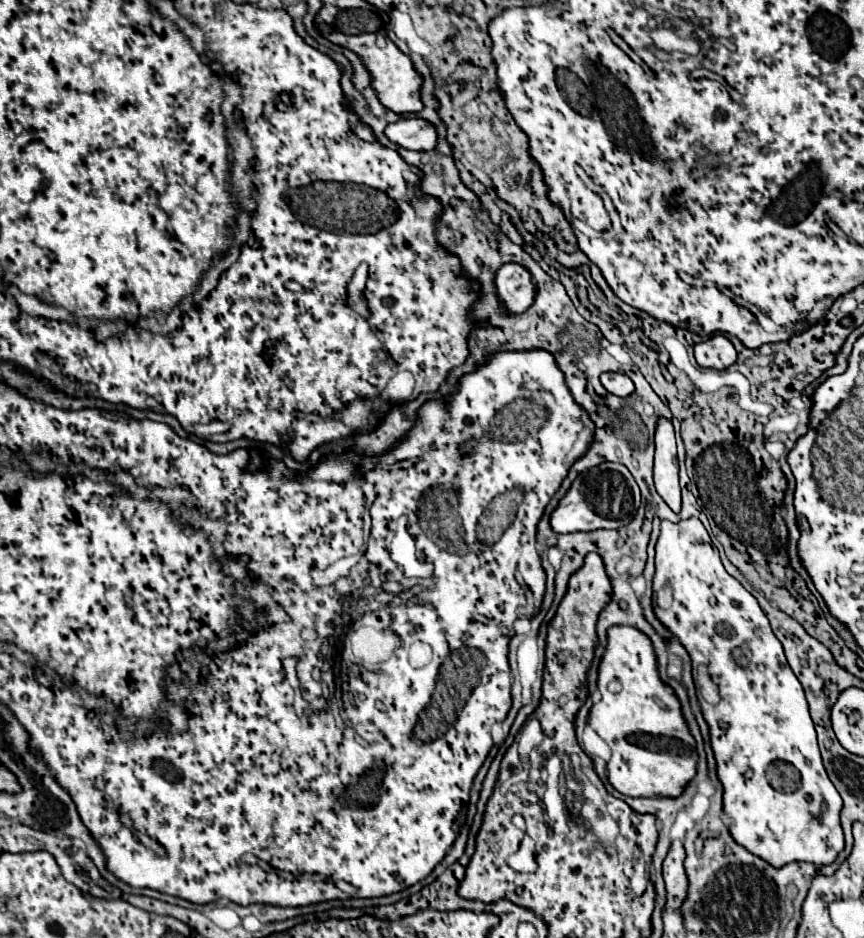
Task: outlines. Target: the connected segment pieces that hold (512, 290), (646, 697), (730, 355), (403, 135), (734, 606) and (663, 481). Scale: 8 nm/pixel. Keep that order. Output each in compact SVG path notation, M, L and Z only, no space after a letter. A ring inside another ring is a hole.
M508 262L496 272L498 296L512 314L520 314L536 300L538 286L528 268L518 262Z
M612 626L608 630L608 646L598 672L598 690L602 700L590 710L590 726L612 750L612 758L608 762L610 784L624 796L678 798L686 790L688 782L696 776L696 740L688 730L678 696L668 684L660 680L654 646L644 632L632 626Z
M714 334L706 342L700 342L694 346L694 356L696 356L698 366L702 366L702 368L726 370L736 362L738 352L726 336Z
M408 118L388 124L386 136L408 150L434 150L438 144L436 126L424 118Z
M688 518L678 524L662 520L662 532L656 542L654 590L662 588L666 580L674 588L674 602L668 610L656 610L656 614L662 624L686 646L694 666L704 664L710 678L720 688L722 700L718 704L713 706L706 701L699 701L699 704L710 726L712 750L718 762L718 778L724 784L724 810L734 818L730 834L738 844L776 868L796 860L812 864L834 862L838 852L844 850L844 832L840 826L842 798L824 768L804 688L788 666L784 648L774 636L758 600L724 570L720 554L712 546L710 534L698 518ZM772 760L796 764L802 776L800 792L782 794L768 784L766 768Z
M660 418L656 426L656 456L654 456L654 484L664 502L678 514L682 506L680 480L678 480L678 456L676 434L668 418Z

